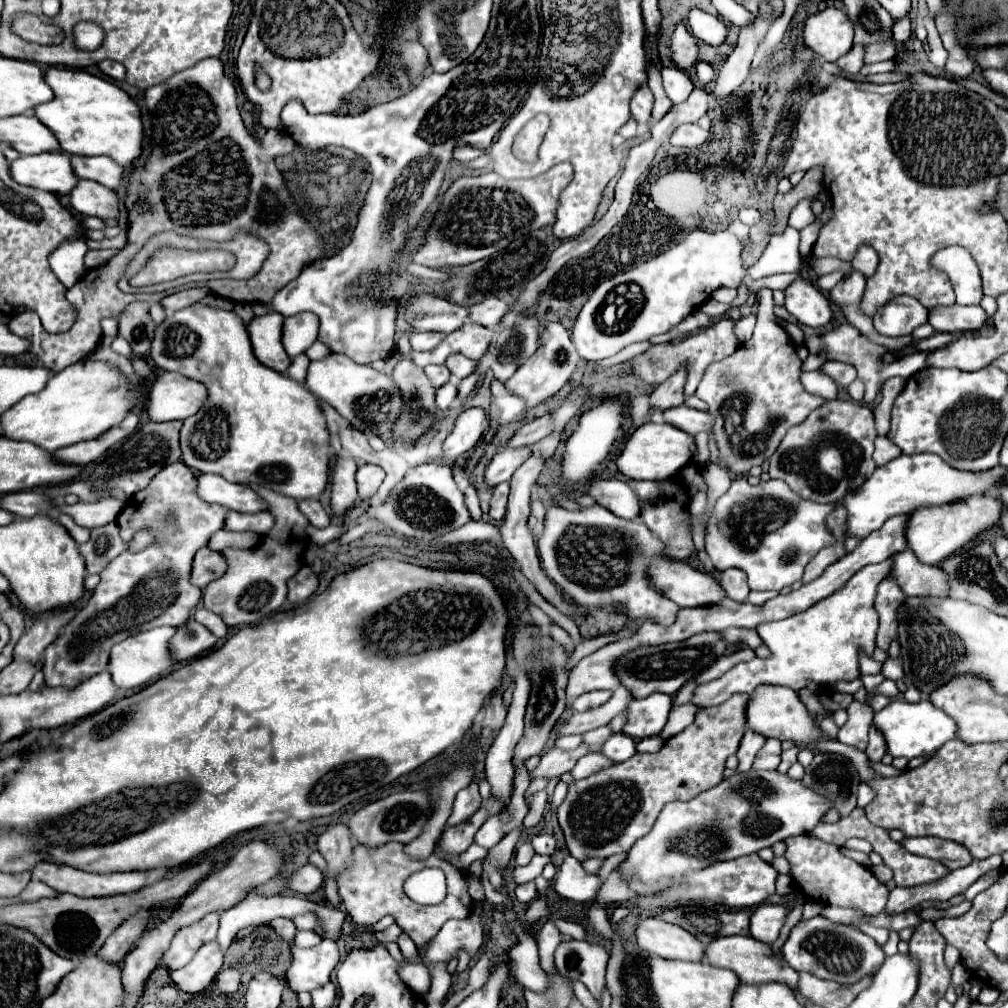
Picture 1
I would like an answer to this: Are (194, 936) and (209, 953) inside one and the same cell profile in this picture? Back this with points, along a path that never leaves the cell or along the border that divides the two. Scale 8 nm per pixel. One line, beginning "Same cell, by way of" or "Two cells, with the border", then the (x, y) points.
Two cells, with the border (170, 971), (183, 968), (194, 958), (196, 952), (204, 944), (216, 939)

